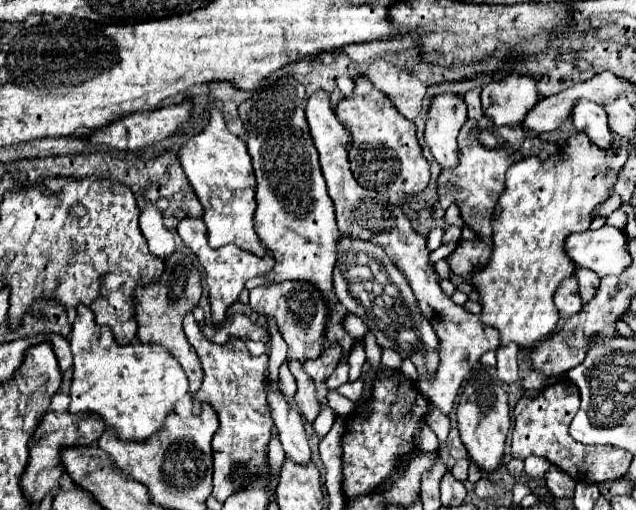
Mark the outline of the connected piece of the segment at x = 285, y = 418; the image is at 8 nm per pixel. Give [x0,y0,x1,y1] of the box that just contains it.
[265,375,311,465]

